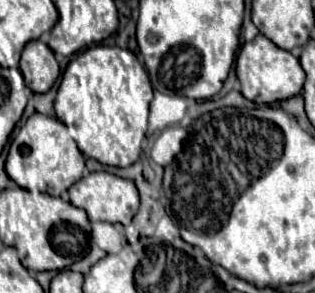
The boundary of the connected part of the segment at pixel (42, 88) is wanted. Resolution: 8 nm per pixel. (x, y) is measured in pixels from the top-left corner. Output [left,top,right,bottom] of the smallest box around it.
[19,40,59,92]

